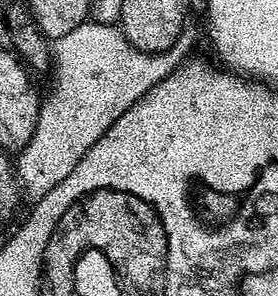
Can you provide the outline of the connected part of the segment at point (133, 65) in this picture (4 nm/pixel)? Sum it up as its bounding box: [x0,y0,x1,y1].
[17,20,187,200]

